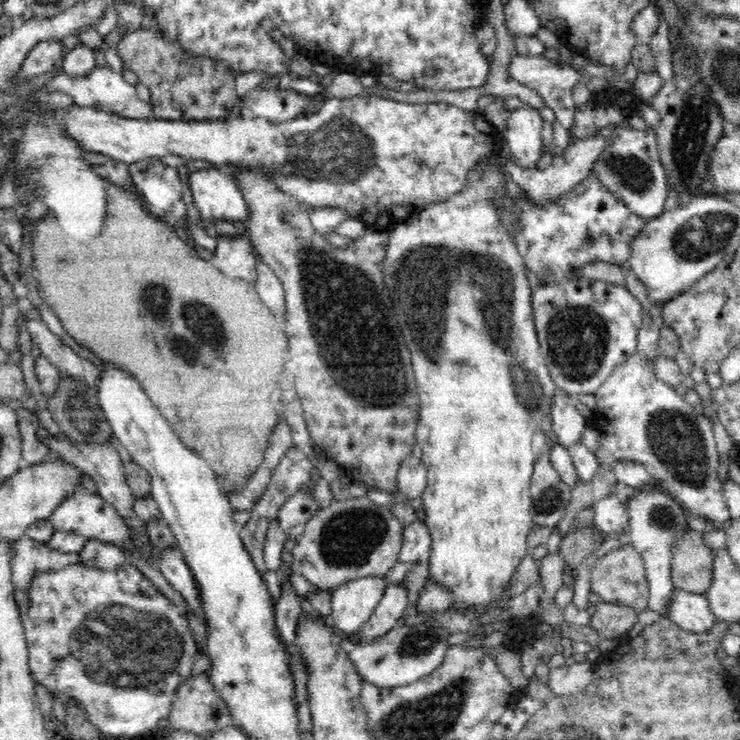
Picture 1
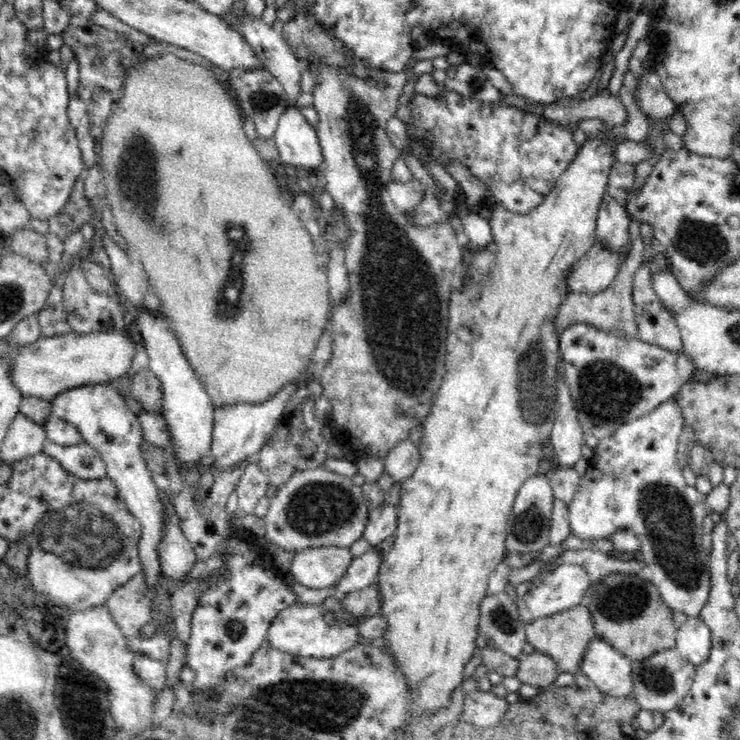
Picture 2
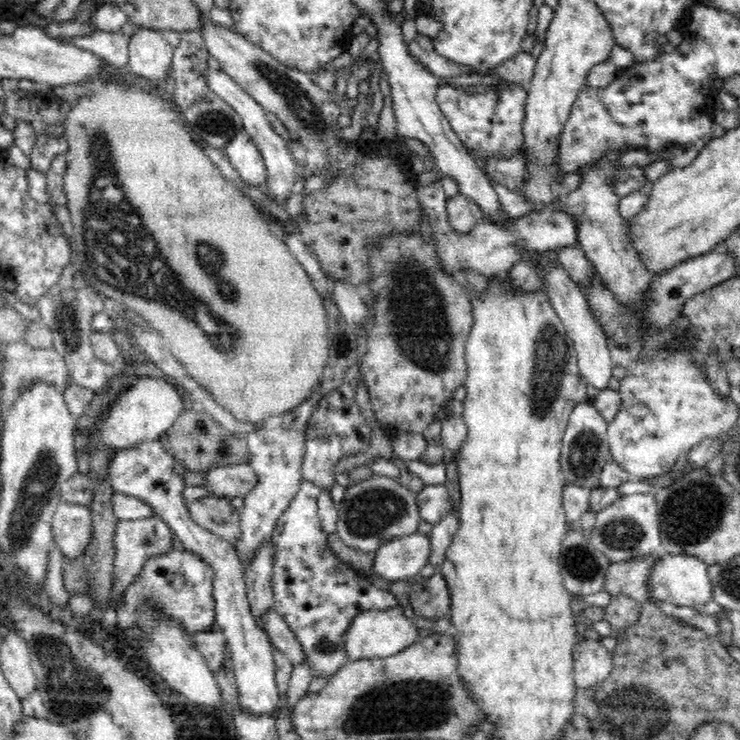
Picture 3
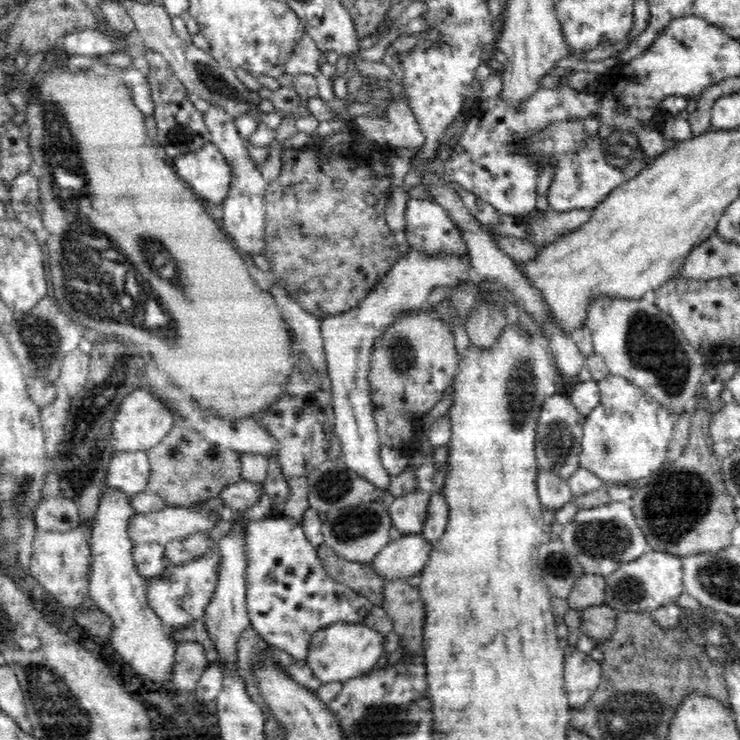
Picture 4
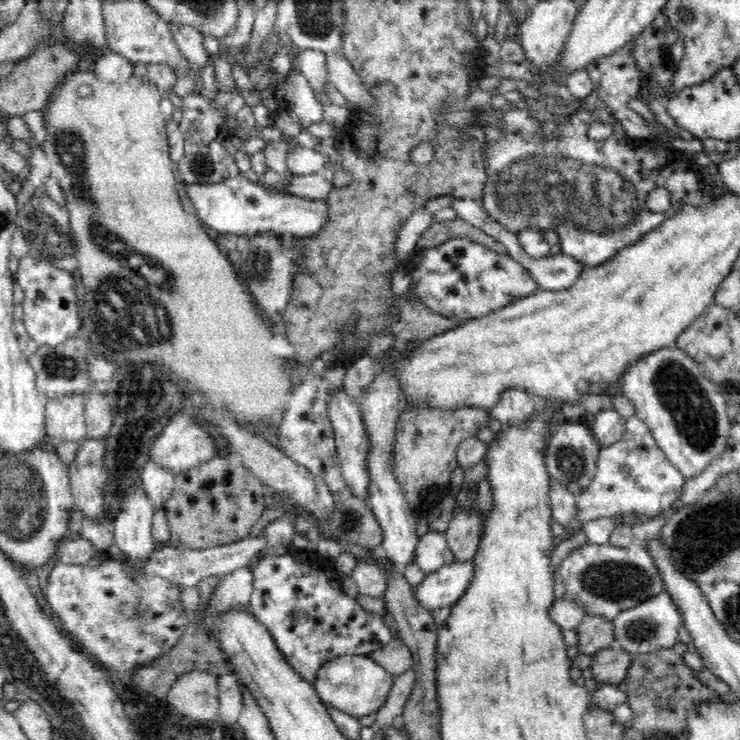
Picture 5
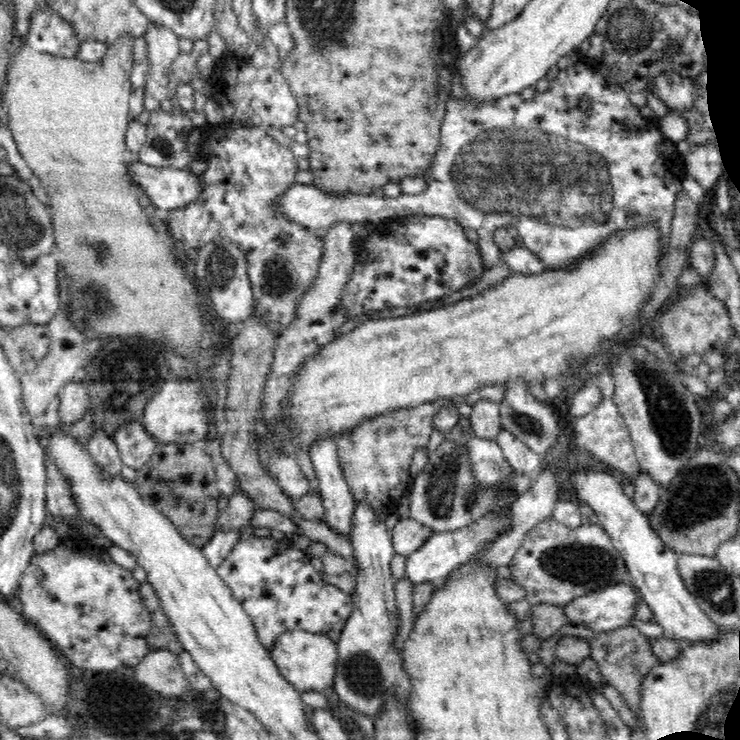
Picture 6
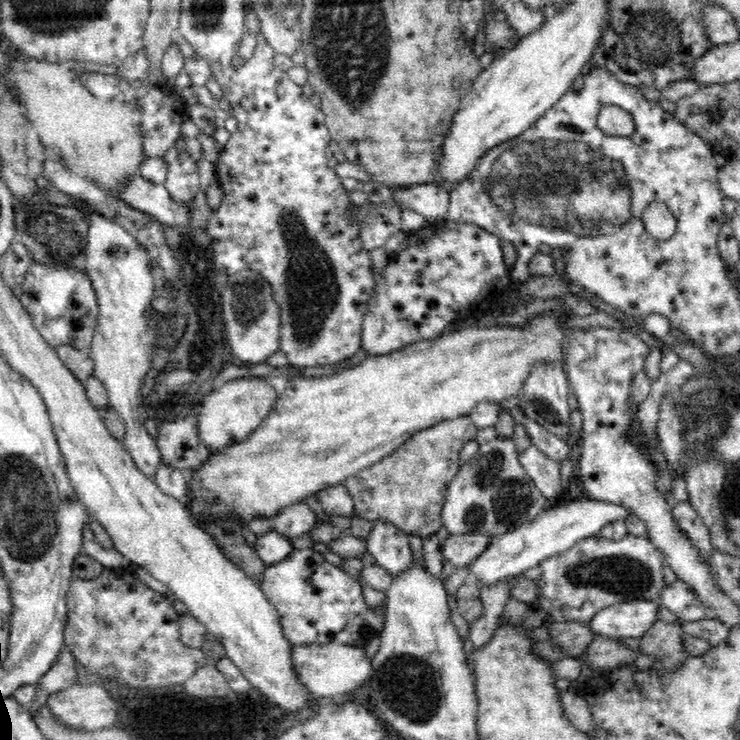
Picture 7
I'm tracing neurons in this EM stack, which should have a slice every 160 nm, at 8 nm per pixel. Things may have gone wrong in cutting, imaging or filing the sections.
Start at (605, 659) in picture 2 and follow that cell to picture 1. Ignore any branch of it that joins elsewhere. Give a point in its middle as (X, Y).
(691, 611)

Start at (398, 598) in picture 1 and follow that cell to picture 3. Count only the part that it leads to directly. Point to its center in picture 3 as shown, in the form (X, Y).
(441, 536)

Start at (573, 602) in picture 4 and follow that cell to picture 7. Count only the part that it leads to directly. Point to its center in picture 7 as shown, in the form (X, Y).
(574, 638)

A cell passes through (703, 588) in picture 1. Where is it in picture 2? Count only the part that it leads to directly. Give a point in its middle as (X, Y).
(629, 613)

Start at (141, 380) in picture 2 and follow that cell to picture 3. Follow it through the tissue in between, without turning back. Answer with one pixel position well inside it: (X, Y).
(199, 443)

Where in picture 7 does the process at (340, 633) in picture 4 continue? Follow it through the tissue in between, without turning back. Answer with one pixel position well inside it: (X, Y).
(329, 671)

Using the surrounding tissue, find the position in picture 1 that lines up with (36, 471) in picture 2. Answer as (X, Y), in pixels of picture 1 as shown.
(66, 602)

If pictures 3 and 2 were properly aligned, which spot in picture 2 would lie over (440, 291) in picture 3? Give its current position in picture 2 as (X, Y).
(435, 322)

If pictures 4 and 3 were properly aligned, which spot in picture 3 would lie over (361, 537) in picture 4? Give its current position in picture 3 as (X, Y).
(381, 530)

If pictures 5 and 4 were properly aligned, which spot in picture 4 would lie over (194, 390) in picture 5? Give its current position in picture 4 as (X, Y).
(174, 359)

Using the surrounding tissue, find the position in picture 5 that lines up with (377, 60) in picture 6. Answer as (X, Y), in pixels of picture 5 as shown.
(416, 84)

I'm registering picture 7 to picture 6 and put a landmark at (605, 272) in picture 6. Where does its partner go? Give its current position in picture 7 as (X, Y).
(635, 271)

